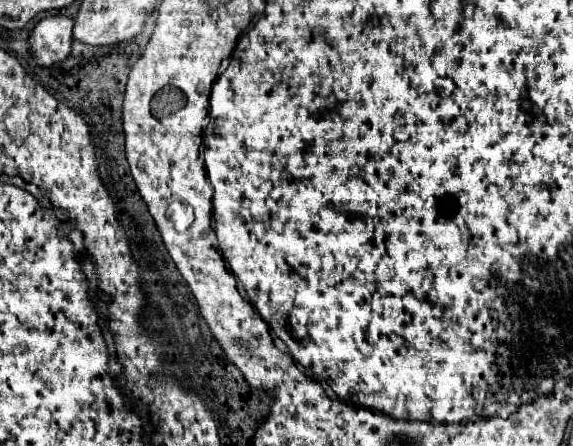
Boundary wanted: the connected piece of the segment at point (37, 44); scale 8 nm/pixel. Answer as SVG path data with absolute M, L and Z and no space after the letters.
M45 16L29 36L31 54L37 64L53 66L63 62L71 54L73 44L73 24L69 16Z

